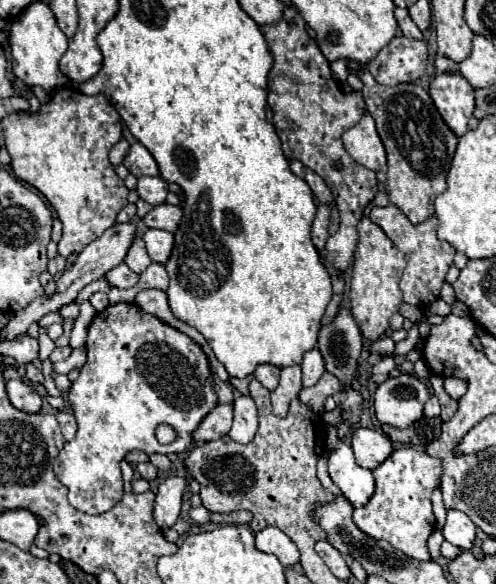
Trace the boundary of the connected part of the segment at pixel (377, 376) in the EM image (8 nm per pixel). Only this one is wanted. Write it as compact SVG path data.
M386 357L386 359L378 361L378 363L374 365L374 369L372 369L372 381L374 381L376 385L382 385L382 383L388 379L388 375L390 375L392 369L396 369L396 363L394 363L392 357Z

